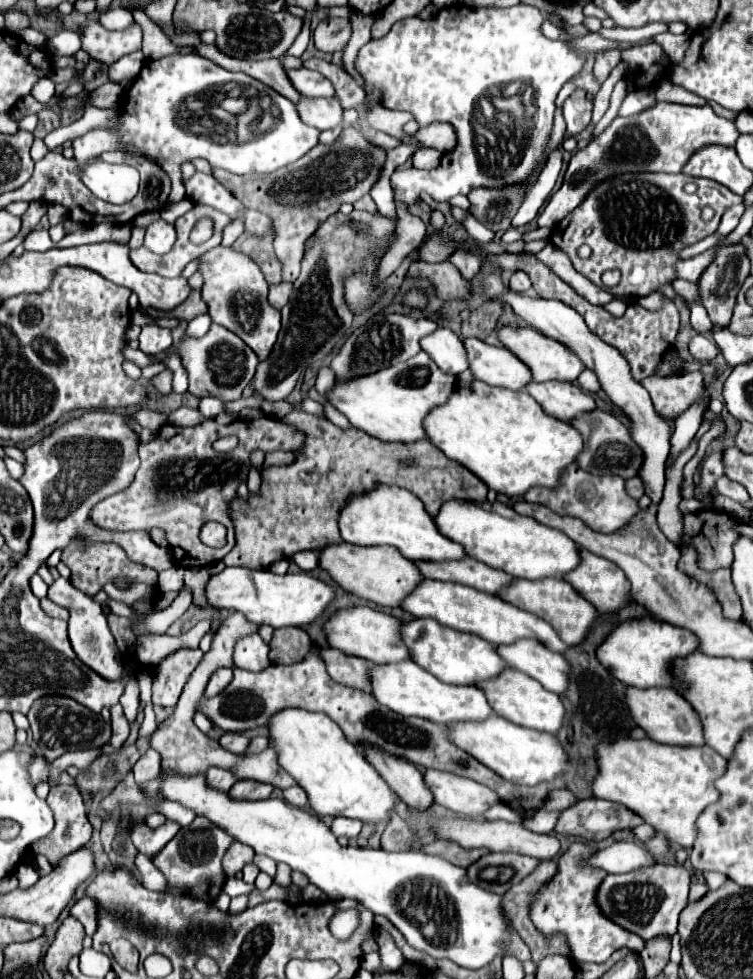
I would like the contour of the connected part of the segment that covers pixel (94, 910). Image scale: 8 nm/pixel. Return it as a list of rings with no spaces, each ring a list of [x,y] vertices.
[[[81,898],[71,908],[71,916],[75,916],[82,923],[87,936],[93,936],[99,922],[99,906],[93,898]]]

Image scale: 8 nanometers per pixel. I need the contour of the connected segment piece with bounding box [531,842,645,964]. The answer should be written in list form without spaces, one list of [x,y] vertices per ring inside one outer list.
[[[581,842],[571,844],[571,848],[561,856],[559,860],[559,874],[553,878],[549,886],[543,886],[537,894],[537,898],[531,904],[531,920],[533,924],[545,934],[551,936],[555,932],[567,934],[567,942],[571,948],[571,958],[577,962],[605,962],[615,950],[629,948],[633,952],[641,952],[645,948],[645,940],[637,934],[629,934],[627,930],[621,930],[615,922],[601,916],[597,904],[595,904],[595,892],[601,880],[605,878],[603,870],[581,870],[579,860],[585,858],[593,848]]]

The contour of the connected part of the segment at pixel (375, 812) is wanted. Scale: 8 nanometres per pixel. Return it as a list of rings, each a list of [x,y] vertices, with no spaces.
[[[287,708],[269,722],[269,742],[277,748],[279,764],[307,792],[311,808],[319,816],[345,816],[361,822],[389,820],[399,798],[341,732],[341,728],[325,714]]]

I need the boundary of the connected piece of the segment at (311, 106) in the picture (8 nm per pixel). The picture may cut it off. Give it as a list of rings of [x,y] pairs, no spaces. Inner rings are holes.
[[[301,98],[297,110],[301,120],[317,130],[333,130],[343,124],[343,106],[337,98]]]

